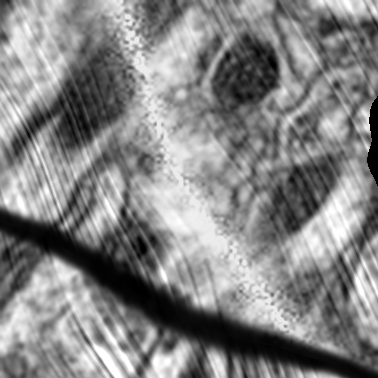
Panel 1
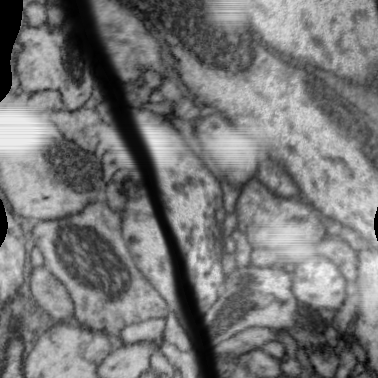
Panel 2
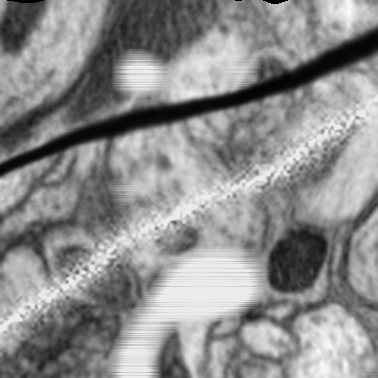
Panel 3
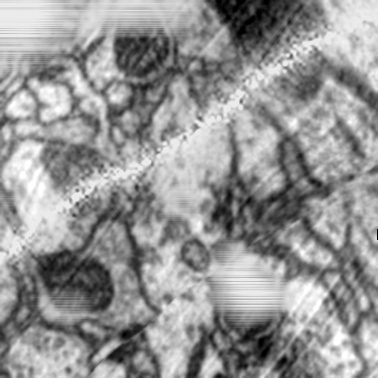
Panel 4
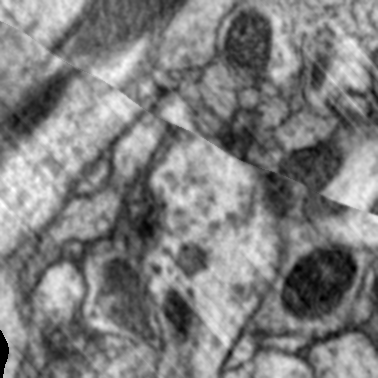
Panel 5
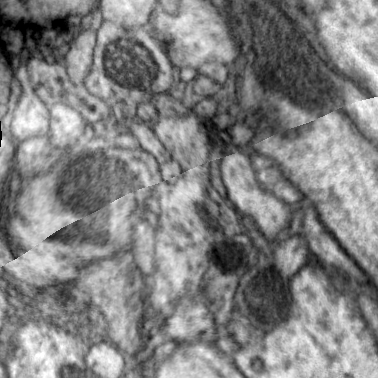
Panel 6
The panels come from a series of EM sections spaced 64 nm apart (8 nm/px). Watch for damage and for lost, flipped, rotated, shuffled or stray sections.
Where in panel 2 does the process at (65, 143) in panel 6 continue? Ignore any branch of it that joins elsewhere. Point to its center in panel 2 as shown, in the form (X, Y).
(61, 61)

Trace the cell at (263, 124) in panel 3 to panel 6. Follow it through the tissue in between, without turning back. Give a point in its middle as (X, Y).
(147, 141)

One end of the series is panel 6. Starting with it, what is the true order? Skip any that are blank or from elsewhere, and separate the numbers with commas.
6, 1, 4, 3, 5, 2

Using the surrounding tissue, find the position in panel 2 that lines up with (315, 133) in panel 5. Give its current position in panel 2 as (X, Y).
(76, 134)

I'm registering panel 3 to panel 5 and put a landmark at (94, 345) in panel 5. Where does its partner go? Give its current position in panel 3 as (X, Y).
(73, 318)

